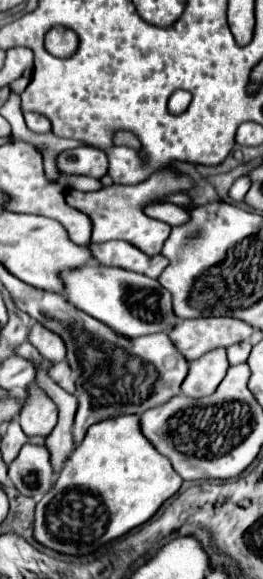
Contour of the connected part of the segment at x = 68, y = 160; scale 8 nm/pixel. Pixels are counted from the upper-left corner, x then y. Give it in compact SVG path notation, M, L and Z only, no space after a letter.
M83 146L73 150L63 150L57 156L57 168L61 174L73 174L73 176L91 176L101 180L107 174L109 160L103 150Z

